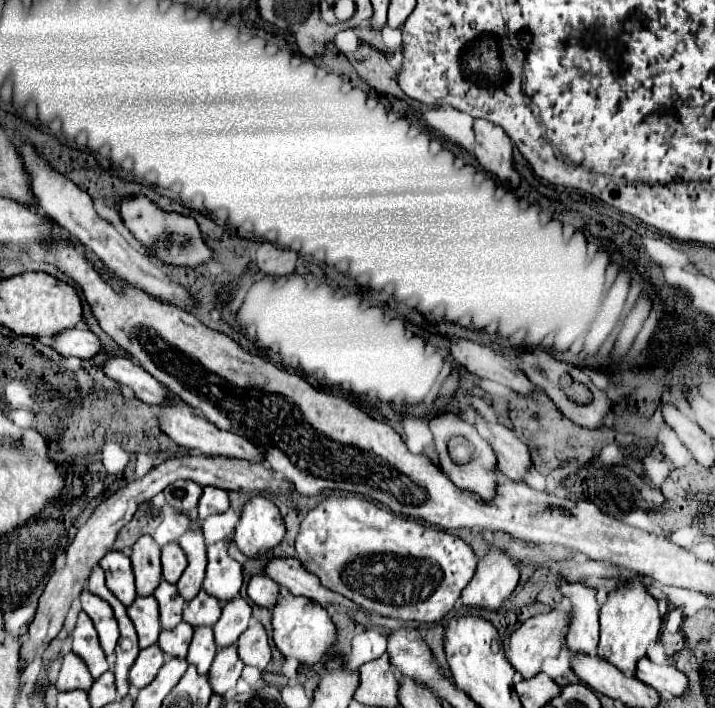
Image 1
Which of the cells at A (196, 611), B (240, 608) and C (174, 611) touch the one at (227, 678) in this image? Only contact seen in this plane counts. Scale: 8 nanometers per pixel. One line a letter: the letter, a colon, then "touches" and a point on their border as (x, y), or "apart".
A: apart
B: touches (226, 647)
C: apart

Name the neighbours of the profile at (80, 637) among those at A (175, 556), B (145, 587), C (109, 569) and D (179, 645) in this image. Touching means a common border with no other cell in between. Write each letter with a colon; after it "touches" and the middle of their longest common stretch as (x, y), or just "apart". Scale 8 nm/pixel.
A: apart
B: apart
C: apart
D: apart

